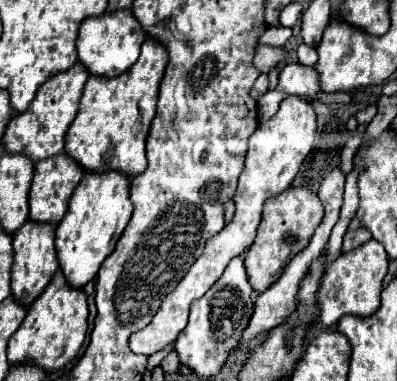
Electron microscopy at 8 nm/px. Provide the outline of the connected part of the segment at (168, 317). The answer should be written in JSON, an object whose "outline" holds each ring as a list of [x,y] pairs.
{"outline":[[[304,97],[284,99],[280,103],[280,109],[276,111],[276,115],[254,131],[254,135],[250,137],[250,143],[248,143],[246,167],[240,175],[238,189],[234,195],[236,213],[234,213],[232,221],[220,233],[216,233],[214,237],[210,237],[206,241],[204,253],[196,259],[196,263],[190,267],[190,271],[184,275],[184,279],[176,285],[176,289],[164,297],[162,307],[158,309],[154,319],[144,329],[130,335],[130,351],[132,353],[150,357],[150,355],[162,351],[166,345],[176,341],[180,331],[186,327],[190,303],[194,299],[200,299],[220,279],[220,275],[224,273],[230,259],[242,255],[254,243],[264,201],[280,195],[284,189],[290,187],[302,161],[306,159],[306,155],[312,149],[314,137],[316,137],[316,113],[312,109],[312,103]]]}

